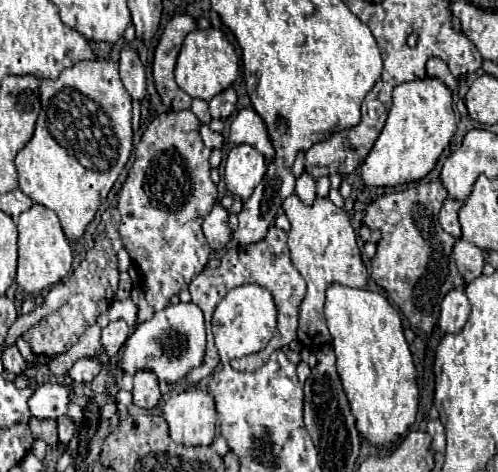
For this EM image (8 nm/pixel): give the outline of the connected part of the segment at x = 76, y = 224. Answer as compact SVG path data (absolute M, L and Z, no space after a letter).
M82 60L82 62L76 62L72 68L66 68L60 72L60 76L56 80L40 80L40 104L42 104L42 110L40 110L40 116L38 116L38 122L36 122L36 130L34 130L34 136L32 140L16 154L16 170L18 170L18 182L20 182L20 190L32 198L32 202L38 202L50 210L54 210L60 218L60 224L62 224L62 230L66 234L66 238L70 240L78 240L82 234L84 234L84 228L92 222L100 202L108 196L108 192L112 190L114 182L118 180L120 176L120 170L124 170L128 158L130 158L130 152L132 152L132 128L130 128L130 120L132 120L132 100L128 98L128 92L124 90L122 82L120 82L120 76L118 76L118 62L114 60Z

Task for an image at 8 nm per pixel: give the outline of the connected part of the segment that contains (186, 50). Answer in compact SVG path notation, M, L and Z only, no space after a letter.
M208 28L208 30L194 30L184 38L182 50L178 54L176 62L176 84L190 96L190 98L202 98L212 100L222 90L230 88L232 82L238 76L238 56L232 48L232 44L226 40L226 36L220 30Z

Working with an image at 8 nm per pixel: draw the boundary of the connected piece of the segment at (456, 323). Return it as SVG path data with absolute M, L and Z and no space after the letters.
M454 288L446 294L446 298L442 300L442 312L440 312L440 320L438 326L442 328L442 332L460 332L466 324L470 316L470 300L464 292L464 288Z

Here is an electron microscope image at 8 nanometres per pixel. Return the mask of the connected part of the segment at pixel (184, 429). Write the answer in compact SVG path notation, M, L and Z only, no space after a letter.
M198 388L194 390L184 390L178 394L172 394L162 408L162 414L170 426L170 438L176 444L182 446L210 446L214 440L216 432L216 408L214 408L214 398L208 392L202 392Z

